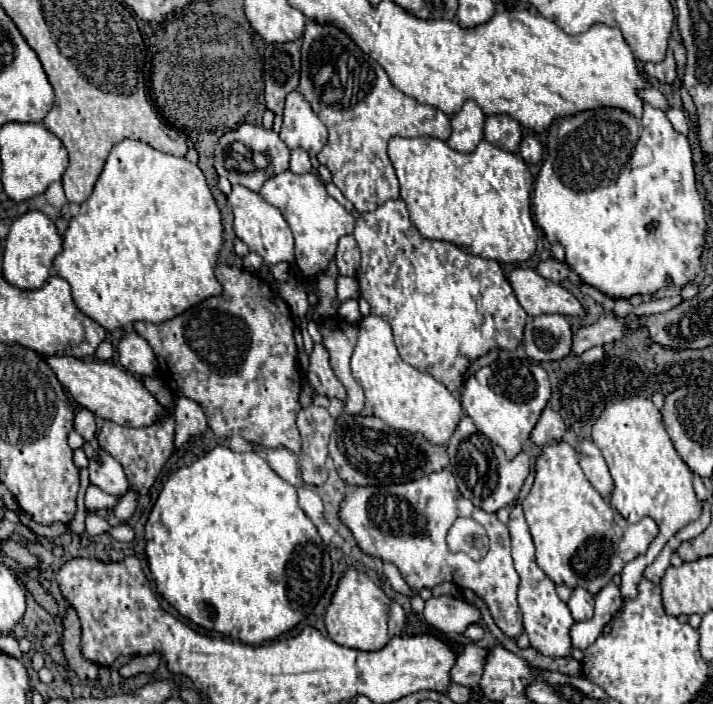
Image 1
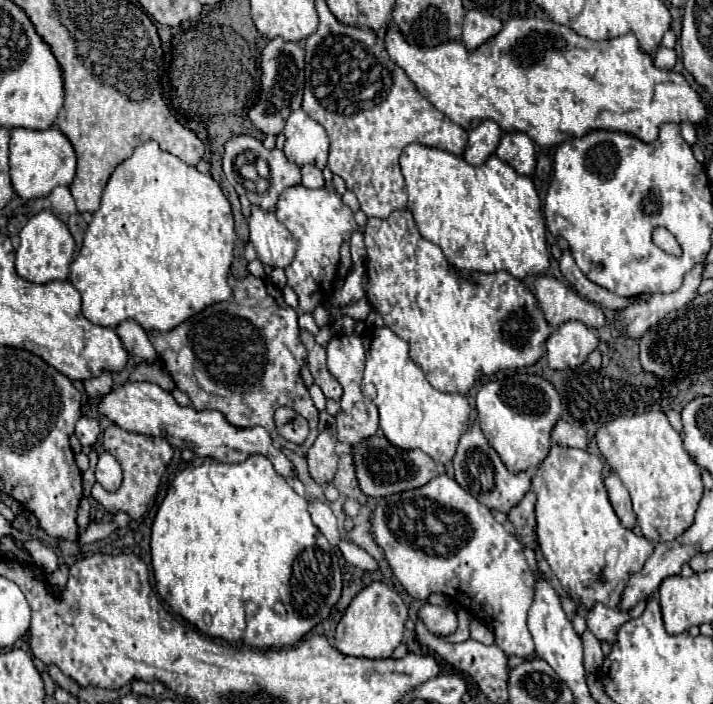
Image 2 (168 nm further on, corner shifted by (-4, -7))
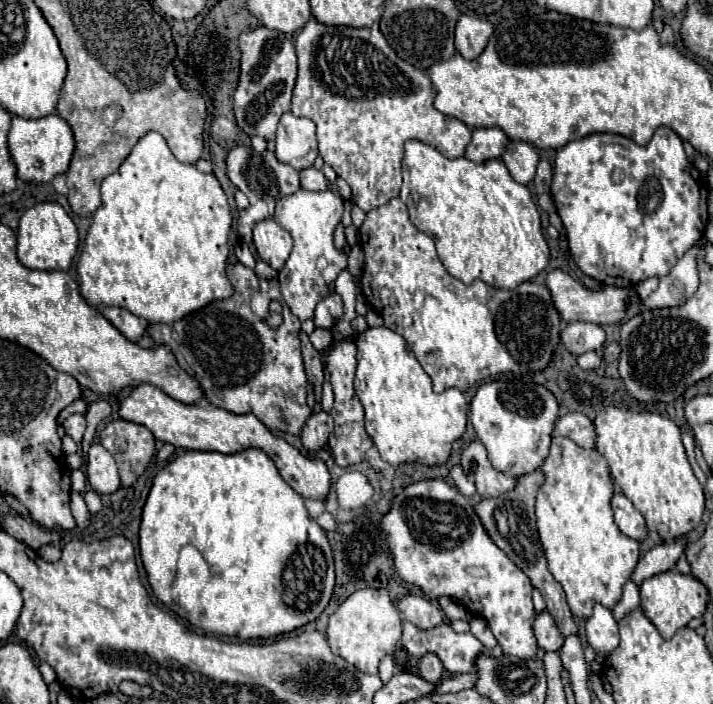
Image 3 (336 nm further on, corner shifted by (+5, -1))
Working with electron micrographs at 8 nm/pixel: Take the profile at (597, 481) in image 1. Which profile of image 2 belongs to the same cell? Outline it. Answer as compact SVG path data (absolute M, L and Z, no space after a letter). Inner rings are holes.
M610 472L606 478L604 478L604 486L606 486L606 492L608 492L608 500L616 512L616 516L620 518L620 522L626 526L626 528L634 528L636 526L636 518L632 514L632 502L630 502L630 494L628 490L624 488L624 484L620 482L620 478Z

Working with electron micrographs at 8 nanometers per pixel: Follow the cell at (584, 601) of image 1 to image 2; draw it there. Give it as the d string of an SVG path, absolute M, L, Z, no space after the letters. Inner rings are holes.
M640 601L632 610L628 612L620 612L620 610L612 610L606 608L602 604L594 604L588 614L586 614L586 624L588 630L598 638L598 640L608 640L608 642L616 642L616 632L618 628L633 618L637 618L644 612L646 601Z

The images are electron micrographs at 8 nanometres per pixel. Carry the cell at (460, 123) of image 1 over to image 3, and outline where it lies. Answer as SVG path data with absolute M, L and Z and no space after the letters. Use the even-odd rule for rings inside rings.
M475 128L473 140L469 142L465 156L481 164L493 158L501 158L507 144L509 144L509 138L501 128Z

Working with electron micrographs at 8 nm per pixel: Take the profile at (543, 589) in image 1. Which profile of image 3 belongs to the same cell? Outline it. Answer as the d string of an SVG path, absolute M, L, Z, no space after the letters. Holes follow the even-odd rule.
M543 612L539 616L535 616L535 624L533 624L533 632L537 638L537 644L543 650L561 650L563 646L563 636L559 634L553 618L549 612Z

